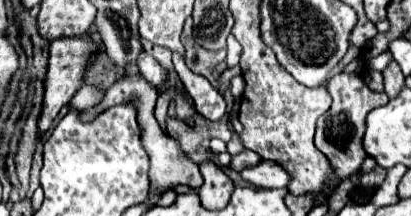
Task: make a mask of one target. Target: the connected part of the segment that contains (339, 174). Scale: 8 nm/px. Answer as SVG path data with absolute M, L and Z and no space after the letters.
M337 74L329 80L327 84L329 94L333 98L331 108L317 120L317 130L315 130L315 146L325 154L333 168L333 176L329 180L329 188L333 190L343 178L349 174L357 172L361 162L365 160L365 150L361 148L361 136L365 132L365 116L373 110L379 108L381 104L387 104L389 98L383 92L373 92L367 88L361 76L347 76L347 74Z

